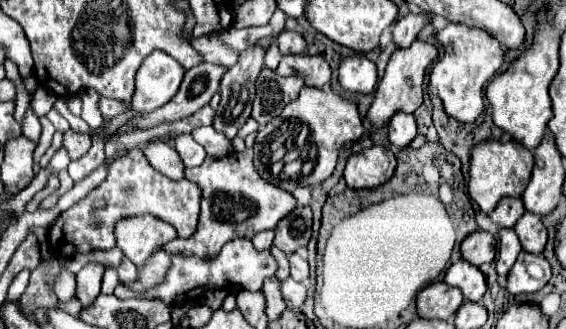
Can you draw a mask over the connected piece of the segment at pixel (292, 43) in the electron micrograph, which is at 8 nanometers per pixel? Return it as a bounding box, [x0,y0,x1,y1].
[277,30,307,54]

